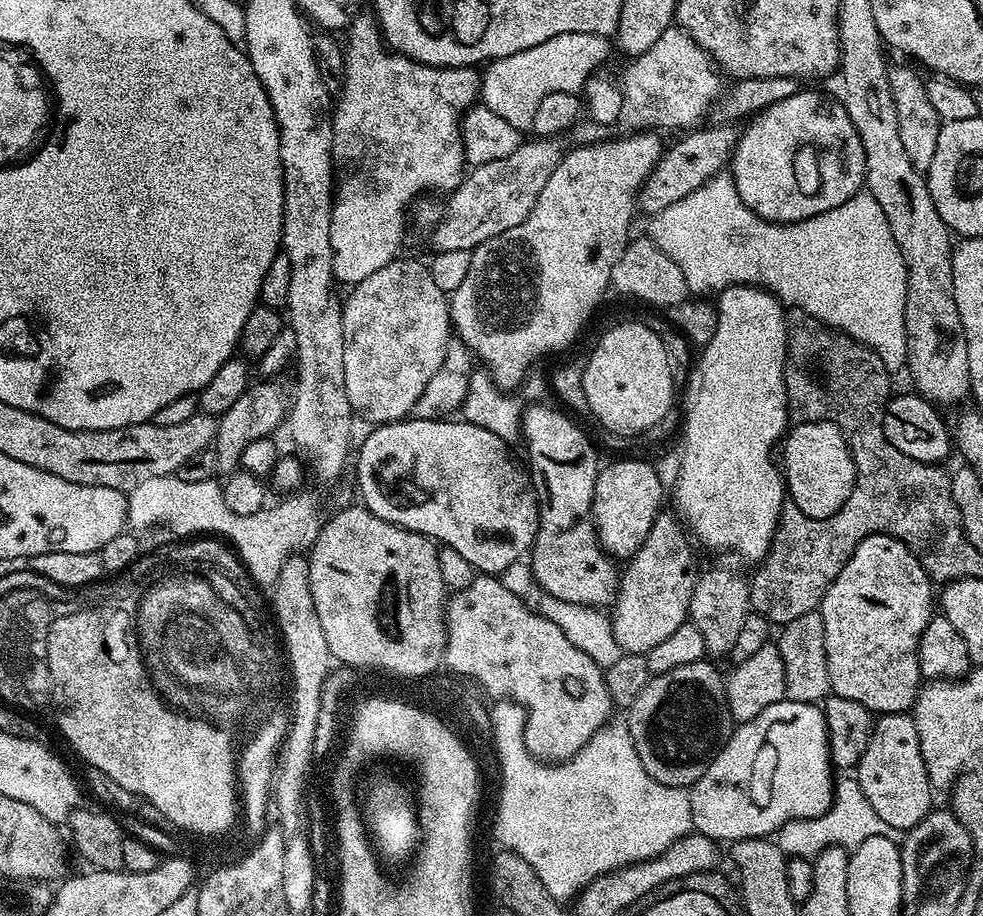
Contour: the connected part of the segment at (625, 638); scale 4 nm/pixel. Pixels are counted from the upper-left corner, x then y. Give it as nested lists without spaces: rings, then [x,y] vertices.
[[[664,510],[654,518],[654,526],[650,526],[650,534],[646,534],[646,542],[642,542],[638,551],[625,563],[628,565],[619,573],[616,599],[610,605],[614,638],[618,642],[621,653],[633,652],[639,656],[645,655],[650,650],[654,650],[654,646],[659,646],[669,634],[674,634],[678,626],[689,623],[690,598],[694,594],[694,586],[698,579],[695,551],[697,552],[697,549],[694,547],[693,537],[679,516]]]

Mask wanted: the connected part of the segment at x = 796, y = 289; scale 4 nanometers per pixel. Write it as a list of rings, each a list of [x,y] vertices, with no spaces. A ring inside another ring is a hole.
[[[721,174],[710,178],[692,194],[686,194],[682,202],[666,206],[666,210],[659,212],[651,224],[650,239],[667,256],[674,258],[674,262],[678,262],[678,270],[682,270],[686,278],[689,293],[719,294],[736,284],[766,288],[788,308],[800,308],[837,333],[874,349],[890,370],[905,367],[906,262],[898,250],[898,242],[894,242],[894,234],[890,234],[882,206],[874,202],[867,190],[857,192],[842,202],[842,206],[826,210],[814,218],[793,224],[775,224],[754,214],[754,210],[750,210],[750,206],[738,198],[731,175]]]

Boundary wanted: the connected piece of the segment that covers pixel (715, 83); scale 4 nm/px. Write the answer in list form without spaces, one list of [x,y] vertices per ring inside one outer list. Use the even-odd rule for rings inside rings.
[[[679,26],[662,30],[654,46],[629,64],[632,65],[625,70],[624,77],[621,75],[618,80],[622,90],[622,114],[618,114],[616,124],[621,133],[660,128],[695,129],[721,99],[722,76],[712,57]]]

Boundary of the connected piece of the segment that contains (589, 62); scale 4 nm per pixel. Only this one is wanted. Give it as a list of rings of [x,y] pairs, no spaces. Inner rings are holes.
[[[597,32],[558,34],[558,38],[550,38],[550,42],[541,42],[539,46],[530,46],[530,50],[522,50],[518,54],[510,54],[501,60],[491,61],[482,72],[479,99],[483,107],[494,110],[494,114],[500,115],[501,118],[506,118],[510,126],[521,130],[531,129],[532,112],[538,106],[538,102],[546,98],[546,94],[583,93],[586,81],[607,65],[604,63],[608,60],[608,44],[610,48],[609,37],[600,36]]]

